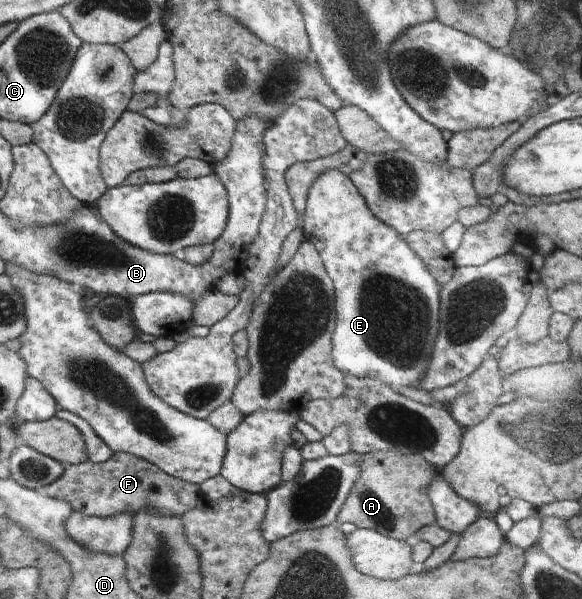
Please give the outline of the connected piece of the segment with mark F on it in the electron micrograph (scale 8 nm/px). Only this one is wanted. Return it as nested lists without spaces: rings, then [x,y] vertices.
[[[128,452],[113,453],[105,462],[87,460],[81,464],[64,465],[63,474],[40,491],[45,496],[69,502],[69,506],[77,512],[101,518],[129,510],[137,513],[143,508],[151,508],[161,516],[179,516],[199,504],[199,493],[202,492],[200,485],[165,474],[155,464]]]

